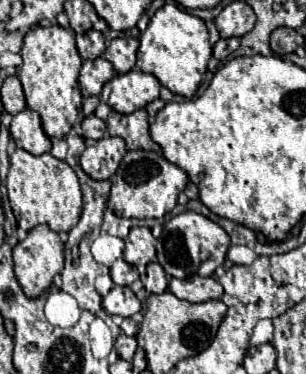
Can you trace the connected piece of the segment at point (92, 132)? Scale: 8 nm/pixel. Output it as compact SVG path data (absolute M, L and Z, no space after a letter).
M89 115L89 117L85 117L83 119L83 123L81 123L81 129L83 129L83 137L85 139L103 139L105 135L107 135L107 127L105 127L105 121L101 121L99 117L95 117L95 115Z

